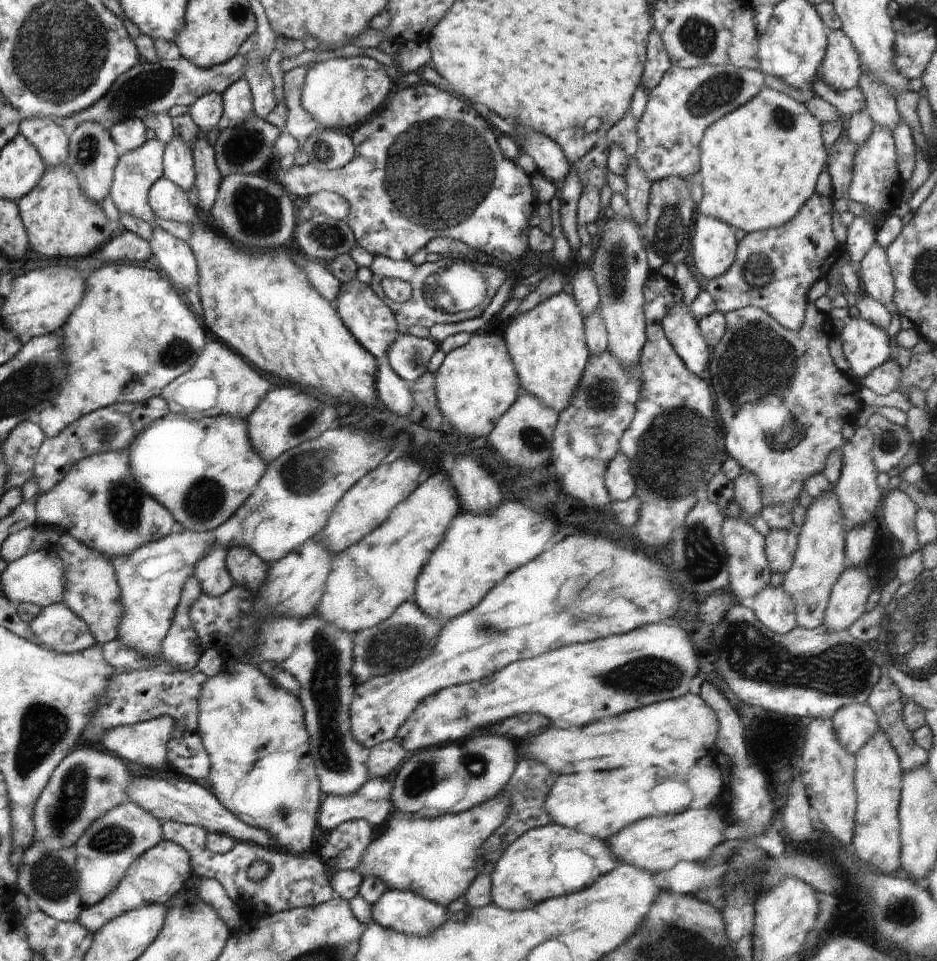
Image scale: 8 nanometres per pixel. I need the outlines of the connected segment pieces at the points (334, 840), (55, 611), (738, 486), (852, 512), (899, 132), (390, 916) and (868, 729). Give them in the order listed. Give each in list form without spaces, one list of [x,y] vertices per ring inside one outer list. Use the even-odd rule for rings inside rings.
[[[364,819],[342,822],[330,831],[321,860],[331,872],[352,870],[364,876],[360,862],[372,842],[372,827]]]
[[[64,603],[42,607],[40,614],[28,622],[28,626],[40,645],[57,653],[74,654],[94,646],[95,636],[89,624]],[[66,632],[72,632],[74,640],[64,642],[62,636]]]
[[[742,471],[733,481],[734,502],[740,506],[743,514],[750,518],[756,518],[763,508],[762,496],[760,496],[760,484],[753,474]]]
[[[863,421],[855,426],[854,435],[842,446],[842,472],[838,482],[833,485],[833,490],[836,498],[838,498],[842,516],[847,521],[847,528],[860,526],[860,524],[865,524],[871,520],[876,506],[879,505],[884,496],[884,492],[877,482],[878,473],[874,468],[874,458],[872,456],[873,446],[873,433],[870,432],[870,428]]]
[[[902,117],[900,122],[892,128],[892,136],[895,142],[898,172],[905,181],[909,181],[916,164],[916,145],[912,130]]]
[[[388,889],[374,906],[371,906],[373,920],[384,928],[408,934],[408,936],[428,936],[436,928],[444,926],[452,914],[446,910],[446,906],[436,904],[432,900],[426,900],[422,896],[416,896],[410,890]]]
[[[867,702],[842,706],[831,718],[838,742],[850,754],[855,755],[878,732],[877,714]]]

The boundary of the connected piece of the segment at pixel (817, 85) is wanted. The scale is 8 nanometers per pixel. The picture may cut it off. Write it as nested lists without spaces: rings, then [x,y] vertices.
[[[814,78],[811,90],[815,92],[818,97],[833,104],[844,119],[852,116],[854,112],[864,110],[866,107],[866,98],[864,98],[864,94],[860,92],[858,87],[844,90],[844,92],[838,92],[831,86],[828,86],[824,80]]]

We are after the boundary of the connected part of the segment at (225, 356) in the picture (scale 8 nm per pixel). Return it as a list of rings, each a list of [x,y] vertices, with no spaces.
[[[216,340],[206,344],[204,350],[200,352],[196,364],[188,372],[175,378],[162,390],[161,397],[168,403],[169,412],[175,415],[184,414],[182,412],[184,408],[172,400],[174,398],[174,392],[182,384],[218,384],[216,404],[210,410],[206,410],[204,416],[234,416],[236,418],[242,418],[242,420],[247,420],[258,404],[262,402],[266,394],[268,394],[268,391],[273,388],[268,377],[262,377],[254,368],[246,364],[238,353],[234,353],[224,343],[221,341],[216,342]]]

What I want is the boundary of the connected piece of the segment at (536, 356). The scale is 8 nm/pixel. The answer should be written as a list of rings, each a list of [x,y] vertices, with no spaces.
[[[562,290],[528,312],[510,317],[503,338],[518,374],[521,391],[536,396],[548,408],[562,412],[566,404],[570,404],[574,388],[578,388],[578,380],[591,356],[586,346],[585,317],[576,298]]]

